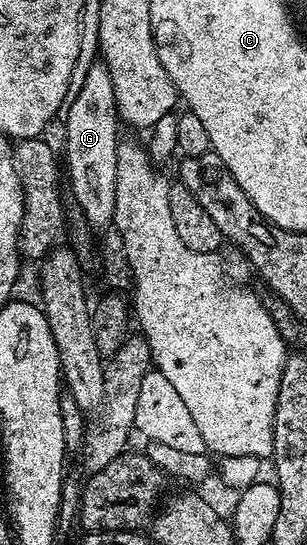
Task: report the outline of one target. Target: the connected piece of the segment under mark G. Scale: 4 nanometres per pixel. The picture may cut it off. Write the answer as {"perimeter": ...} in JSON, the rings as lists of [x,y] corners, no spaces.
{"perimeter":[[[104,62],[97,64],[81,79],[81,88],[68,100],[65,115],[65,155],[63,151],[63,163],[67,168],[67,187],[73,192],[75,201],[79,201],[79,209],[87,217],[87,221],[94,229],[109,227],[113,222],[115,213],[115,185],[117,184],[117,127],[119,128],[119,116],[117,102],[115,101],[115,89],[111,85],[111,73],[106,69]]]}

